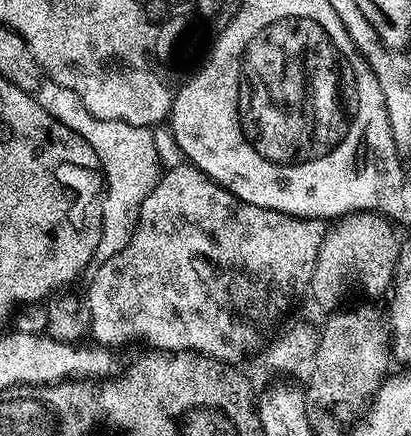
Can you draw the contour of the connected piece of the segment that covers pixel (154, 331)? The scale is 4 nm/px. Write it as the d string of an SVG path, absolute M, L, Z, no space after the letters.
M181 162L175 168L170 168L159 175L156 186L144 198L140 206L140 214L136 222L136 231L132 234L132 242L116 254L116 258L108 258L104 266L94 268L94 277L90 280L90 289L84 293L88 301L91 314L90 336L99 345L115 346L114 344L130 344L133 340L144 340L152 344L153 349L161 350L166 354L175 352L197 352L199 356L206 356L210 360L220 360L227 366L234 366L237 360L250 356L253 352L261 353L267 347L266 331L285 314L290 308L290 303L301 292L305 293L310 287L312 270L316 266L316 254L320 250L320 242L324 238L328 224L324 220L310 220L306 216L289 216L276 210L268 210L260 206L252 206L243 200L237 200L227 188L222 188L209 180L189 162Z

